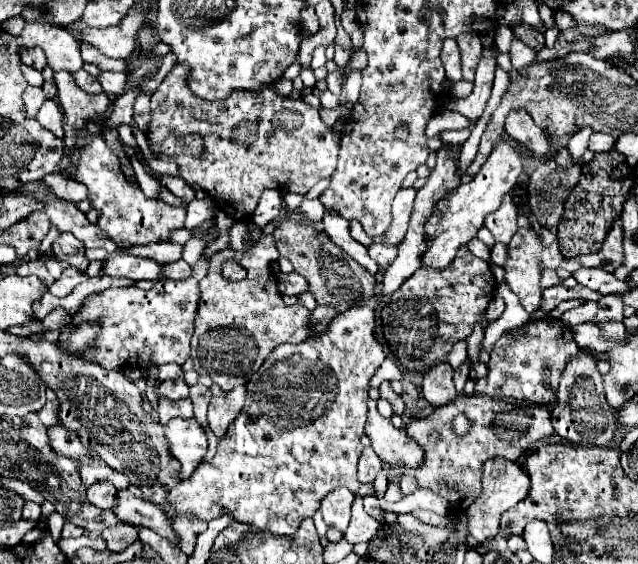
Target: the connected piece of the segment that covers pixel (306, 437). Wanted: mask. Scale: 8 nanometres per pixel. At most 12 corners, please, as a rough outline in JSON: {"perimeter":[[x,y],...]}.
{"perimeter":[[458,154],[418,190],[382,292],[282,344],[210,462],[170,490],[292,536],[360,480],[380,298],[420,268]]}

